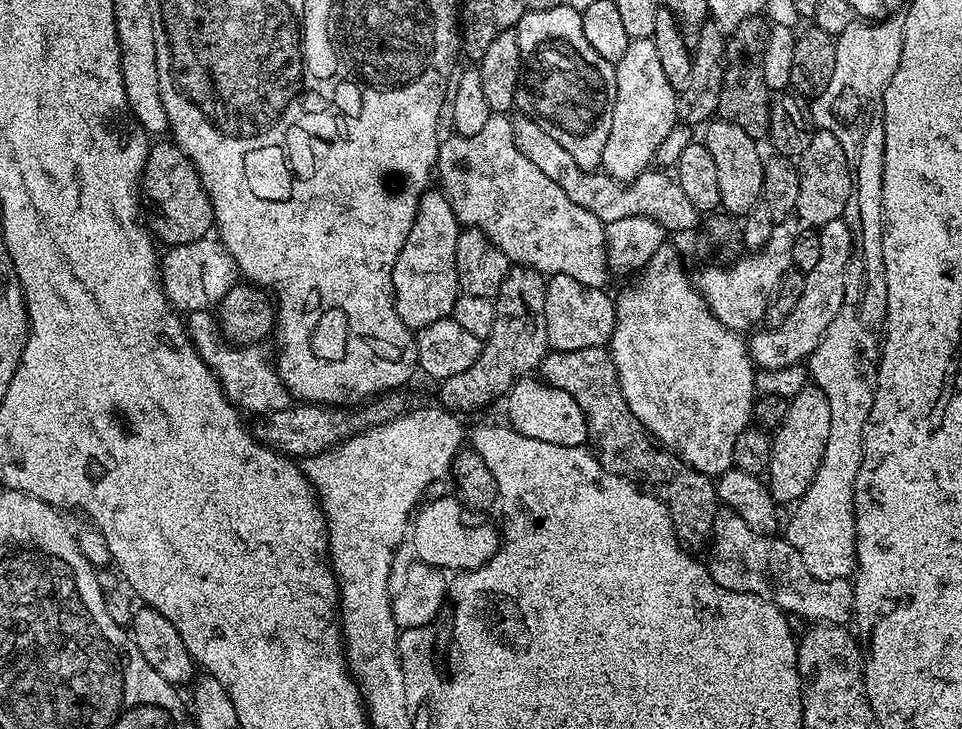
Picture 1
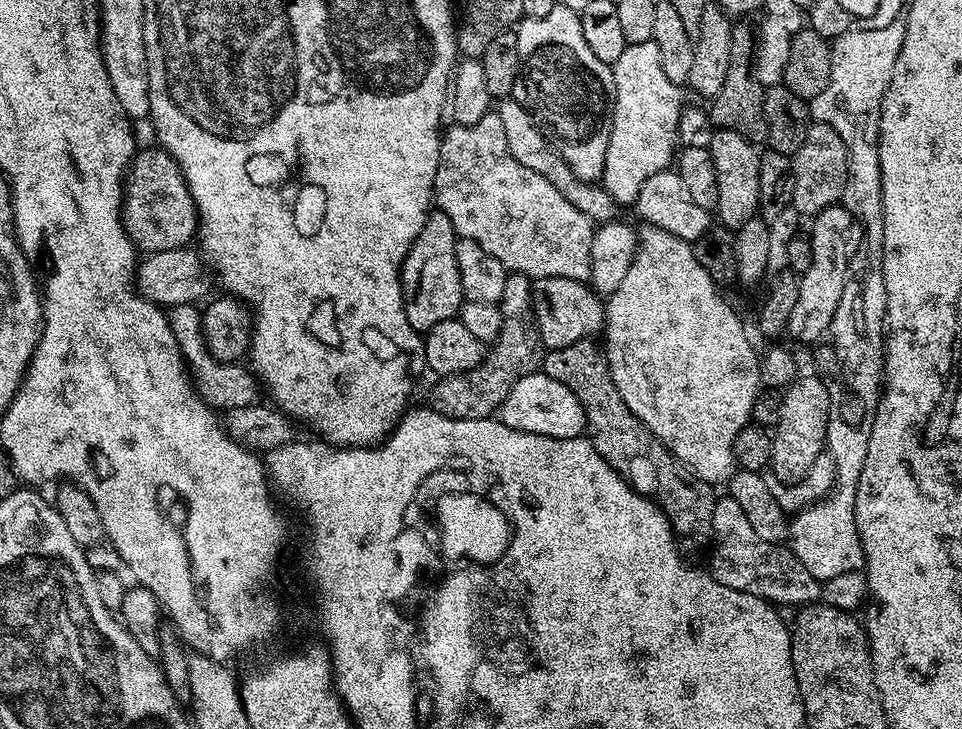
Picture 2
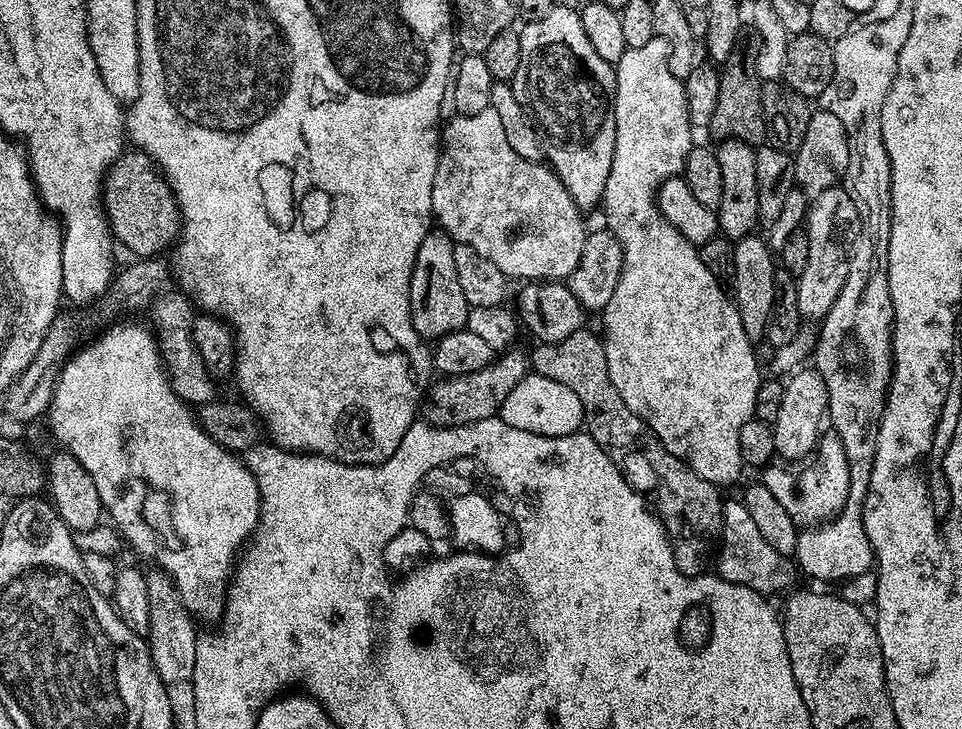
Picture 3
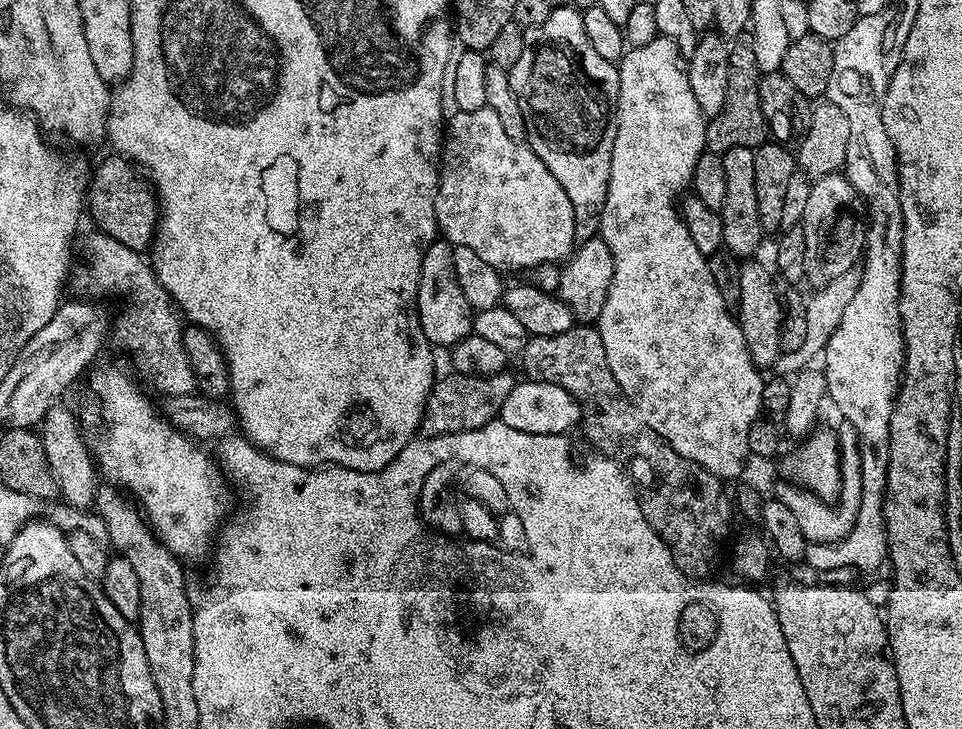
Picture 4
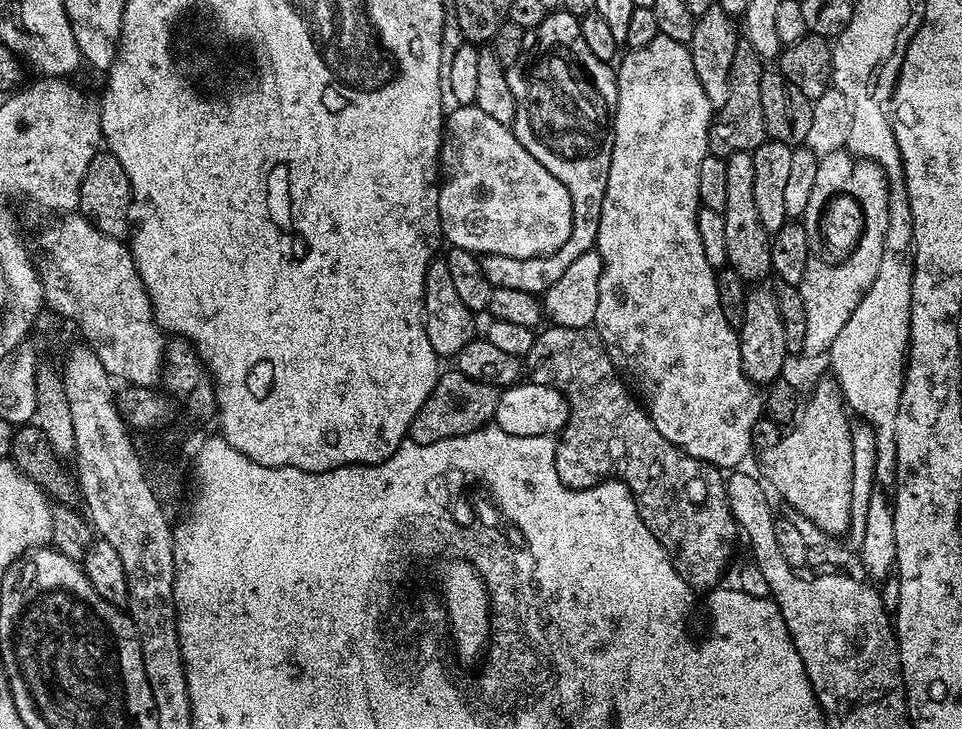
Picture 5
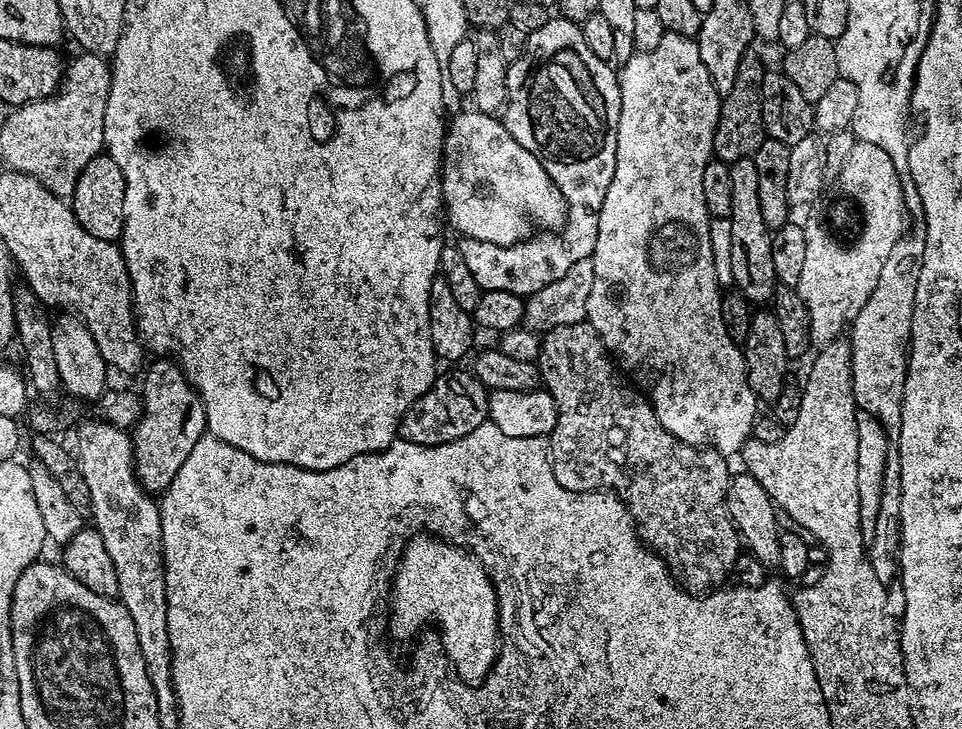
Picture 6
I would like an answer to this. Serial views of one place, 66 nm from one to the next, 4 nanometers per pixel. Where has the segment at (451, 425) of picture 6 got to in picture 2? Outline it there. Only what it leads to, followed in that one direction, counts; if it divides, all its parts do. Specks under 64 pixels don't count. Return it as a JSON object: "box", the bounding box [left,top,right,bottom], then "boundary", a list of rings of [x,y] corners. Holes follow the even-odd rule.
{"box":[430,272,545,420],"boundary":[[[520,272],[509,274],[499,302],[502,330],[496,341],[485,351],[484,360],[474,370],[439,377],[432,388],[430,407],[446,418],[482,420],[491,417],[506,402],[506,394],[514,385],[544,367],[545,346],[536,329],[532,313],[532,280]]]}

